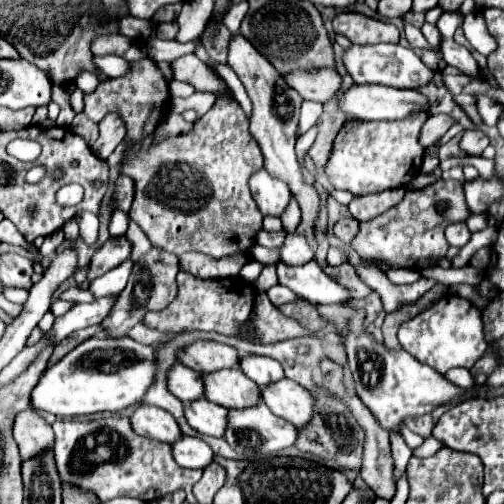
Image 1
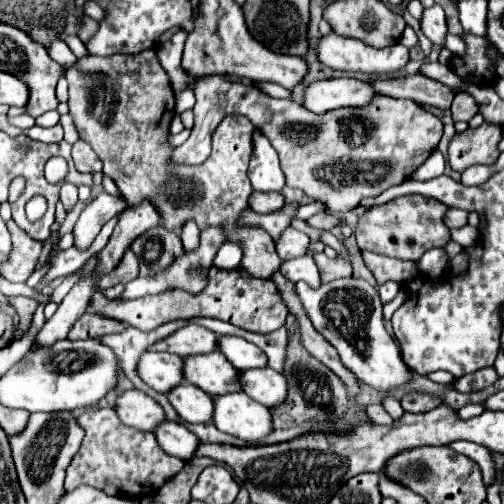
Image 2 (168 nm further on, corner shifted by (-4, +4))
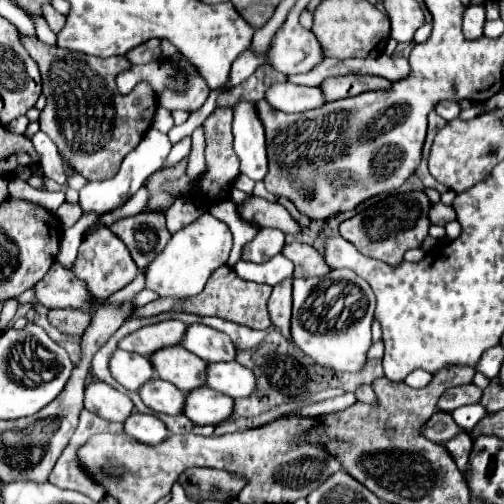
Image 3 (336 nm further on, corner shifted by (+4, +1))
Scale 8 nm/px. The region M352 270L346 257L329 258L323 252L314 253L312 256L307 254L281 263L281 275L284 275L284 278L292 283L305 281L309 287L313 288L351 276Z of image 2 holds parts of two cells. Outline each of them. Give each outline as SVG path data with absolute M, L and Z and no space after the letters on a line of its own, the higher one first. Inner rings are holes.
M323 252L314 253L311 257L313 257L317 265L321 284L330 283L336 279L348 277L353 274L352 266L346 257L336 256L329 258Z
M304 255L302 257L289 259L281 263L281 275L292 283L305 281L309 287L318 288L321 285L321 280L317 265L313 257Z

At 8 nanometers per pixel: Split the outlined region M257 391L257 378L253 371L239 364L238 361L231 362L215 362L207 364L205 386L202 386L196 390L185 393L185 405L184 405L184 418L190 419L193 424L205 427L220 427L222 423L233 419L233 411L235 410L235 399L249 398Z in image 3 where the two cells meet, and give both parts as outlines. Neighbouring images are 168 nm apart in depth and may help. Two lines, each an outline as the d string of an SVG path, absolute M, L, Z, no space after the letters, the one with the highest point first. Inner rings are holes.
M238 361L207 364L205 385L234 399L249 398L257 391L253 371Z
M207 385L196 390L185 393L184 418L190 419L193 424L205 427L220 427L222 423L233 419L233 411L235 410L235 399L224 394L220 394Z

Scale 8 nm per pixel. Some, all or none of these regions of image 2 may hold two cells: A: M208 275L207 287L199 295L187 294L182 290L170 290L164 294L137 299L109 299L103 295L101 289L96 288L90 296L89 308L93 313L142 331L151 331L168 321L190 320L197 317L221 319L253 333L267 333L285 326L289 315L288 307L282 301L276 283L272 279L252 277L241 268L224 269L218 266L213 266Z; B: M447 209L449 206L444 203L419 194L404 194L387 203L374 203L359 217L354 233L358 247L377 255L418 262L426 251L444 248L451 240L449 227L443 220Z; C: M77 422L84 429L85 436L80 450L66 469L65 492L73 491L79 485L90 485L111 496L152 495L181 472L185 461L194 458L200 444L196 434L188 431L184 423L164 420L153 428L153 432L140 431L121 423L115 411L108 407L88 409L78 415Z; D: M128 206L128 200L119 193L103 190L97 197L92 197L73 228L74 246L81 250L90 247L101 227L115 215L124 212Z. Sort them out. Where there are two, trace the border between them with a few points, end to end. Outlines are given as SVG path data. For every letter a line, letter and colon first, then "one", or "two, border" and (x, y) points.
A: one
B: one
C: two, border (153, 432), (155, 441), (163, 450), (184, 462)
D: one

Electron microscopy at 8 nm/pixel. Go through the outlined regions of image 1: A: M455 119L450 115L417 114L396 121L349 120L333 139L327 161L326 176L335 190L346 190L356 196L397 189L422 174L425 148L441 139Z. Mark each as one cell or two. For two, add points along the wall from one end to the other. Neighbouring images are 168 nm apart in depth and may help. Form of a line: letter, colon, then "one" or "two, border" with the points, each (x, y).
A: two, border (427, 116), (418, 134), (418, 141), (424, 148)

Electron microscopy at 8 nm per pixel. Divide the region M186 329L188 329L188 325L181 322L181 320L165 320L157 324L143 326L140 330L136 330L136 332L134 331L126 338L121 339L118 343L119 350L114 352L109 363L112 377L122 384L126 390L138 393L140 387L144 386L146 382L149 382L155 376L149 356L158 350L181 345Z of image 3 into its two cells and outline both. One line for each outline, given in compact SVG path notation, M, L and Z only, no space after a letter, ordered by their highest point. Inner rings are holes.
M165 320L132 332L118 343L119 349L151 356L161 349L181 345L188 325L181 320Z
M116 350L110 359L112 377L126 390L138 393L140 387L155 376L149 356L142 356L126 350Z

